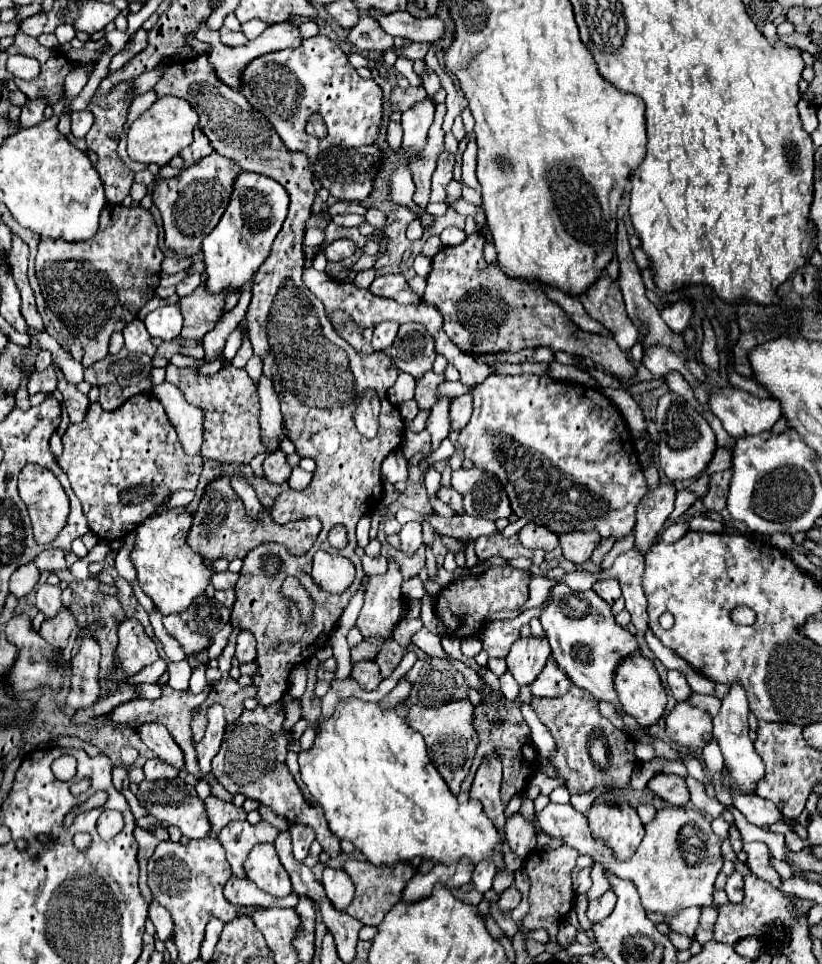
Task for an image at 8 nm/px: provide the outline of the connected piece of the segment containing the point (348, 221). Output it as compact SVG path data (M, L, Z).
M333 215L333 221L343 227L359 227L365 219L359 215Z

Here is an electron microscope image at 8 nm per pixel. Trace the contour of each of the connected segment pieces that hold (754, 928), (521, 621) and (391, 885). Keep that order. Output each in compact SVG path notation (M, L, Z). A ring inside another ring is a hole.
M749 875L745 877L745 901L739 905L727 903L719 907L719 919L715 923L715 939L721 943L735 945L735 941L743 937L751 937L751 935L765 937L771 925L787 927L793 919L795 919L795 913L791 911L787 897L779 889L775 889L771 883L759 879L757 875Z
M541 607L528 609L513 619L489 623L489 627L485 627L485 635L481 635L483 649L489 653L489 657L505 659L511 645L519 639L519 629L528 624L532 618L539 618L539 611Z
M351 859L343 865L343 869L355 883L355 899L349 909L345 909L345 913L361 919L365 925L379 925L386 913L397 903L405 883L415 875L409 863L401 863L401 867L389 867L389 871L385 871L385 867L373 867L369 861Z

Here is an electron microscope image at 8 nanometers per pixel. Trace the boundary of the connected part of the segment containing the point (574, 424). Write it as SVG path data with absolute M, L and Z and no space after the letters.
M499 373L489 375L489 379L475 385L471 393L473 393L473 415L471 415L469 423L457 433L457 441L463 447L463 455L467 459L471 459L477 469L493 471L499 477L499 481L503 483L503 487L509 495L513 513L517 517L523 517L537 525L543 525L557 535L569 533L569 531L597 531L601 535L601 539L609 539L609 537L623 539L633 531L635 509L637 509L639 501L643 499L643 495L647 495L649 487L643 477L643 467L639 463L639 455L633 447L633 435L631 435L625 419L621 417L621 413L617 411L617 407L613 405L613 401L609 397L605 397L597 387L585 387L585 385L571 383L571 381L561 383L547 375L499 375Z

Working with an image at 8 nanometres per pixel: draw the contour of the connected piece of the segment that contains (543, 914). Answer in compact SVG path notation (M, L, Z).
M561 845L561 847L551 849L551 851L533 851L523 861L523 869L527 871L527 875L531 879L531 891L529 891L531 909L523 917L523 925L527 929L545 929L549 933L551 943L557 943L559 923L573 909L575 891L573 891L573 885L571 885L571 869L575 867L577 857L579 857L579 853L573 847Z

